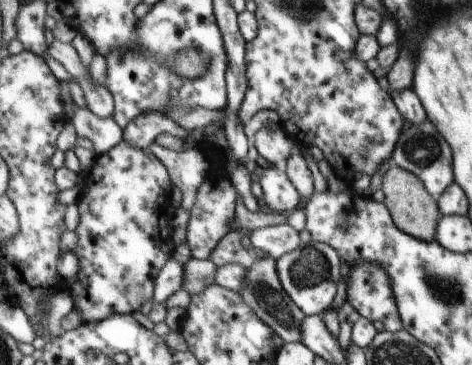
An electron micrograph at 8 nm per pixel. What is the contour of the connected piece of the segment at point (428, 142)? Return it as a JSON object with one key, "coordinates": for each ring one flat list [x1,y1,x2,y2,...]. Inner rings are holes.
{"coordinates":[[429,121,421,123,421,125,411,125,409,129,400,136,400,141,396,145,395,153,392,156,393,161,403,169,415,173,417,177,424,182,429,193,433,197,439,199,447,187,453,183,453,173,451,173,451,149,445,143,445,139,437,133,437,129,433,129,433,125]]}

